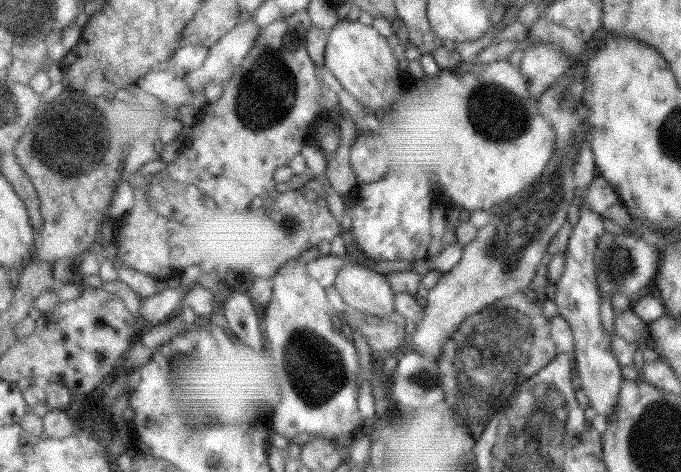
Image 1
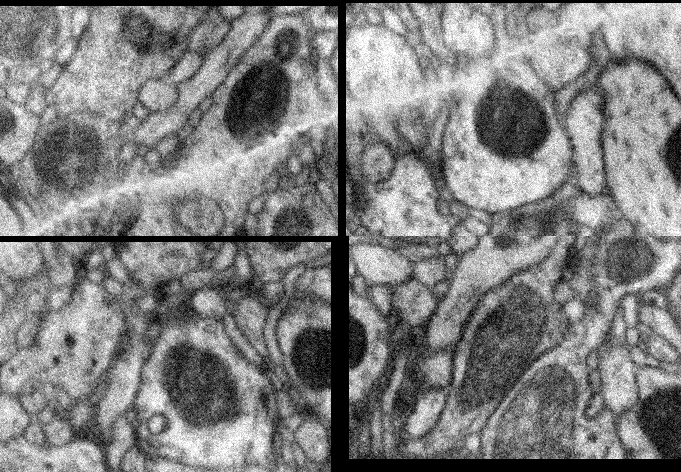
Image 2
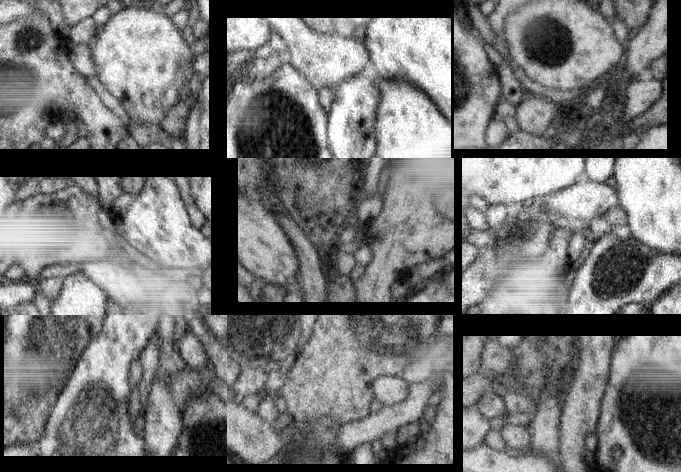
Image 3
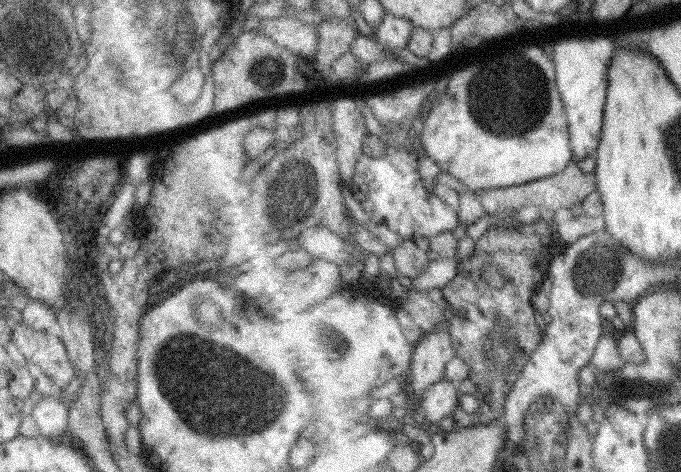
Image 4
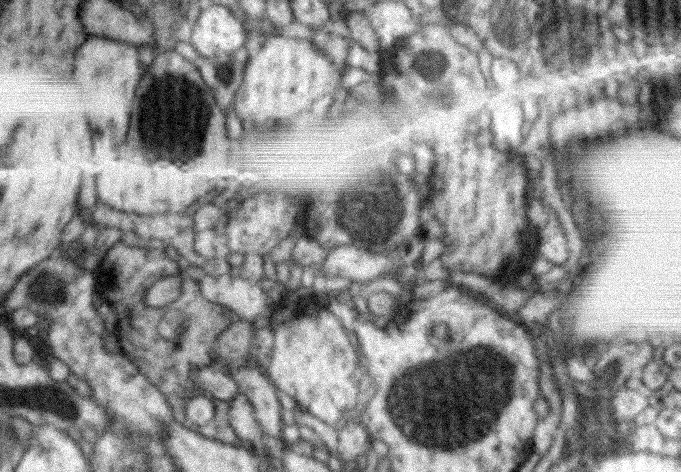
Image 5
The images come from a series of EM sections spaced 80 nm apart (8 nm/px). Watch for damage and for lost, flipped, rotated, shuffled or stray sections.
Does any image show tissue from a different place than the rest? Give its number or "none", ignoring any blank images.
none

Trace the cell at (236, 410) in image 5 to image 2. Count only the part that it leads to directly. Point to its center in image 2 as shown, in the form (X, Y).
(430, 405)

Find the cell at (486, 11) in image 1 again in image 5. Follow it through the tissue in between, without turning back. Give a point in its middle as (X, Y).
(215, 32)

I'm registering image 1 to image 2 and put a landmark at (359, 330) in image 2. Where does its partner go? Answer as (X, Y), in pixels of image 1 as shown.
(341, 354)

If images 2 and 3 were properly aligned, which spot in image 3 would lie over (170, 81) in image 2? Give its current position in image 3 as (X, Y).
(401, 375)

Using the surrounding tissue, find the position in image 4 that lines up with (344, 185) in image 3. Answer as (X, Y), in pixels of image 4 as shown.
(110, 169)

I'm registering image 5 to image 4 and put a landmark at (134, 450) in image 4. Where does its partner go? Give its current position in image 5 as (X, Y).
(542, 445)

